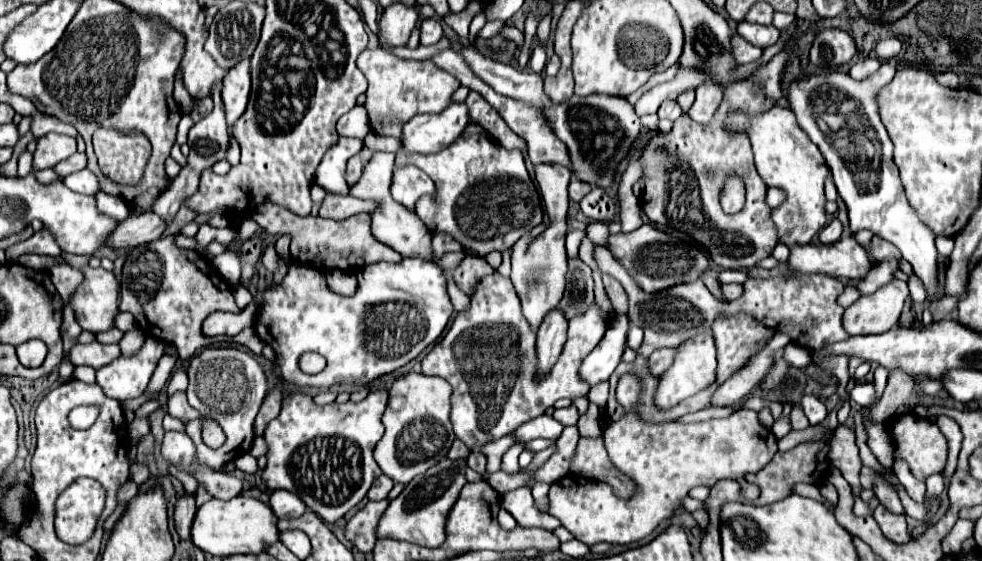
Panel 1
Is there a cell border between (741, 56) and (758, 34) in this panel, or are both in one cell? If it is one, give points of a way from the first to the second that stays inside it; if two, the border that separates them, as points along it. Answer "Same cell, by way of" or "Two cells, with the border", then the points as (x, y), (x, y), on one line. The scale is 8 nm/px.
Two cells, with the border (735, 34), (738, 34), (740, 35), (740, 37), (743, 37), (748, 43), (761, 47), (763, 50)

